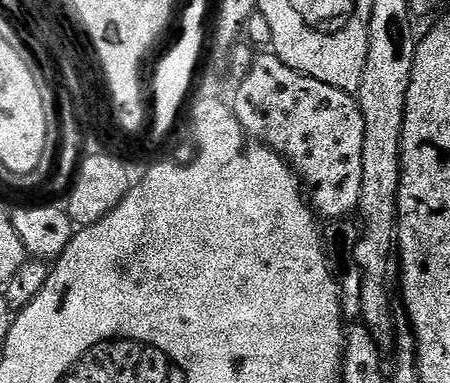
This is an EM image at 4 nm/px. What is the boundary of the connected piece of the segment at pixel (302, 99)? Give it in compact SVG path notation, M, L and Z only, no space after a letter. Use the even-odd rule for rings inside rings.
M264 50L259 55L253 59L246 78L235 85L236 93L230 99L232 113L253 140L273 148L291 166L299 176L306 199L317 217L324 219L325 216L328 222L351 217L359 209L362 194L364 119L357 97L351 92L334 90L334 86L326 86L326 82L318 82L318 78L295 72L271 51Z

